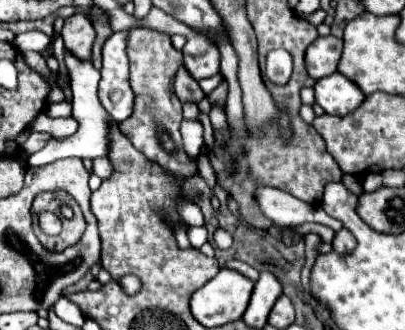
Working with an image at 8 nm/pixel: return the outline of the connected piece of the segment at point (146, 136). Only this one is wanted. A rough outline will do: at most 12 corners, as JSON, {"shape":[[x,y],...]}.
{"shape":[[129,32],[133,114],[119,128],[151,162],[185,180],[183,54],[169,36]]}

